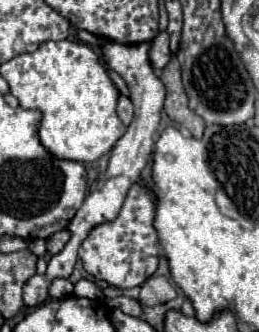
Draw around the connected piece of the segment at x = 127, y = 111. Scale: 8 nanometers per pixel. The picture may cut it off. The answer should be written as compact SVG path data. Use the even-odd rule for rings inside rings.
M125 96L119 98L117 114L119 114L119 118L121 118L121 122L123 122L125 126L129 126L129 124L133 122L133 104L131 104L129 98L125 98Z

